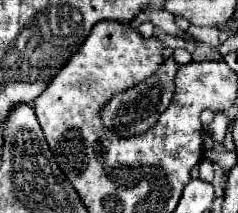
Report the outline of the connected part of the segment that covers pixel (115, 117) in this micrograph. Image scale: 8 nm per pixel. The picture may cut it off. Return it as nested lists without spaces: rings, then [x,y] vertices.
[[[170,56],[166,58],[160,68],[146,80],[142,80],[138,86],[130,88],[130,90],[124,90],[120,94],[116,94],[108,104],[106,108],[102,110],[102,122],[106,128],[114,130],[118,136],[136,136],[136,134],[142,134],[146,130],[150,130],[160,112],[164,112],[172,100],[172,94],[174,94],[174,76],[178,72],[178,64],[176,60]]]

